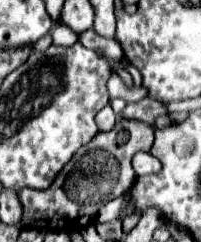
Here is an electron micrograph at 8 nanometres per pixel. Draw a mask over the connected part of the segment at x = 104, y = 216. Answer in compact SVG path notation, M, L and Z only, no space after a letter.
M115 198L115 200L109 200L97 214L97 224L99 222L109 222L109 220L115 220L119 216L119 210L123 206L123 198Z

